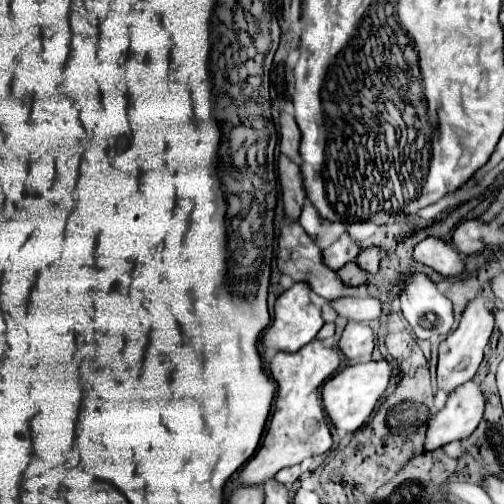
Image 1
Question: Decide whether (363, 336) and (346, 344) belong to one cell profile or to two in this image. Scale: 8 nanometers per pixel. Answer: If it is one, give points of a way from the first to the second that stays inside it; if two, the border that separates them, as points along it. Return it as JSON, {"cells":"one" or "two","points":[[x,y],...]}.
{"cells":"one","points":[[354,341]]}

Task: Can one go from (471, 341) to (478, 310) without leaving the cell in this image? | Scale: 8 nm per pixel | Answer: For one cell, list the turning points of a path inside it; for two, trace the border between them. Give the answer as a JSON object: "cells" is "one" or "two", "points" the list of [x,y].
{"cells":"one","points":[[474,326]]}

